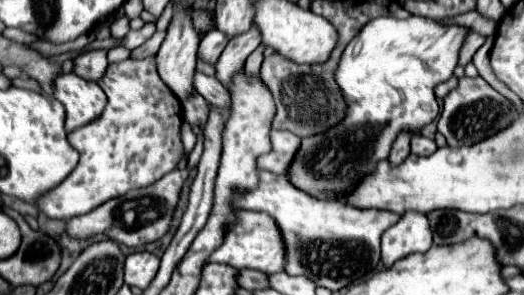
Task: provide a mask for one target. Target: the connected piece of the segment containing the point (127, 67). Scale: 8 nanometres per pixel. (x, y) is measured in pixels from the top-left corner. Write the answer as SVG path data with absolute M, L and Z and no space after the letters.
M153 56L143 60L127 58L119 64L109 64L97 84L103 88L109 102L101 112L101 118L69 132L69 144L77 148L81 160L57 188L41 196L39 210L49 218L69 220L87 214L133 188L149 186L175 170L183 156L181 104L159 78Z

